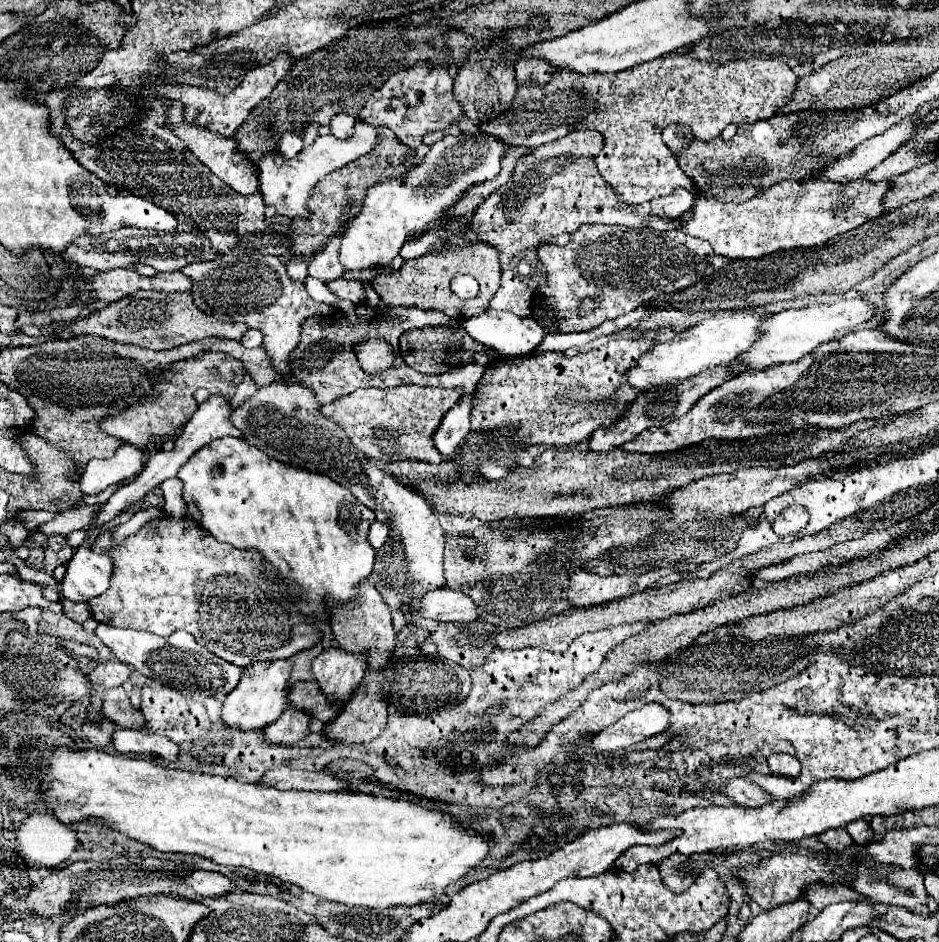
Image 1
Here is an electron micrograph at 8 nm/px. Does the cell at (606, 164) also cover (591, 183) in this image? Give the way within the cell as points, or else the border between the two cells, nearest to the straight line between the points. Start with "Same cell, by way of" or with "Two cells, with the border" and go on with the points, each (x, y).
Two cells, with the border (602, 146), (601, 152), (596, 155), (594, 161), (596, 162), (596, 169), (599, 171), (600, 177), (603, 177), (603, 180), (612, 189)

